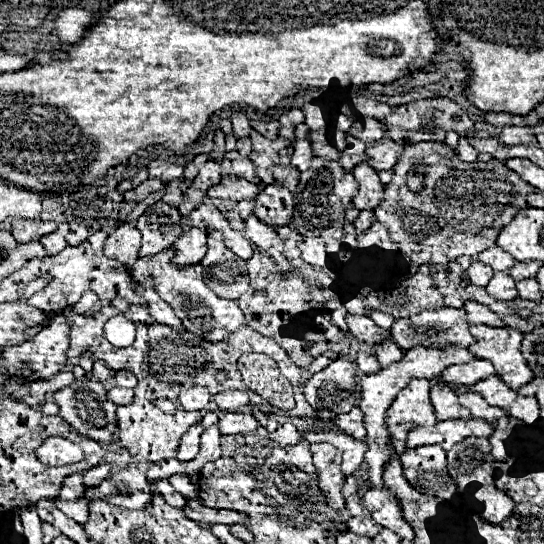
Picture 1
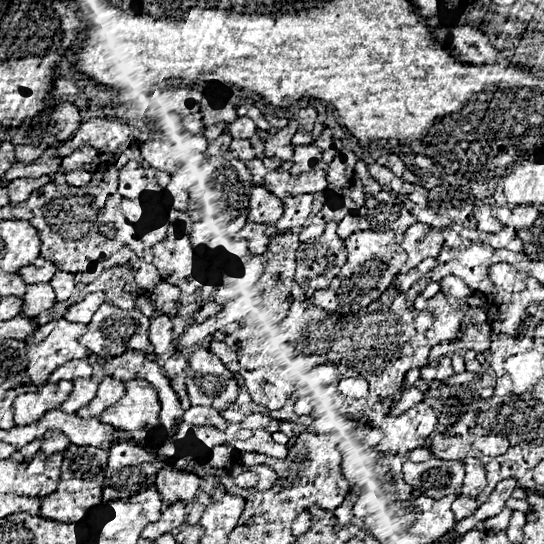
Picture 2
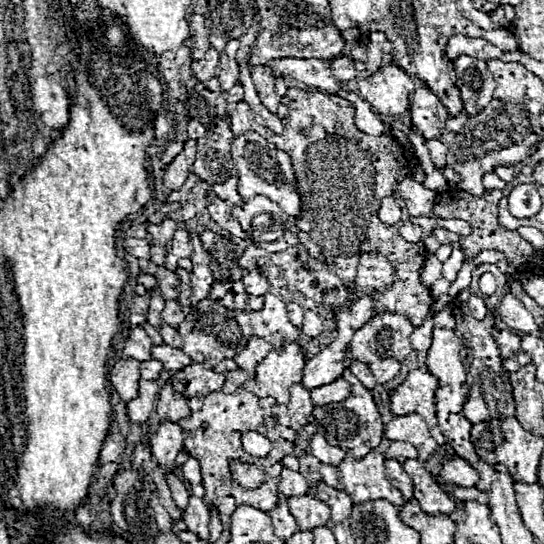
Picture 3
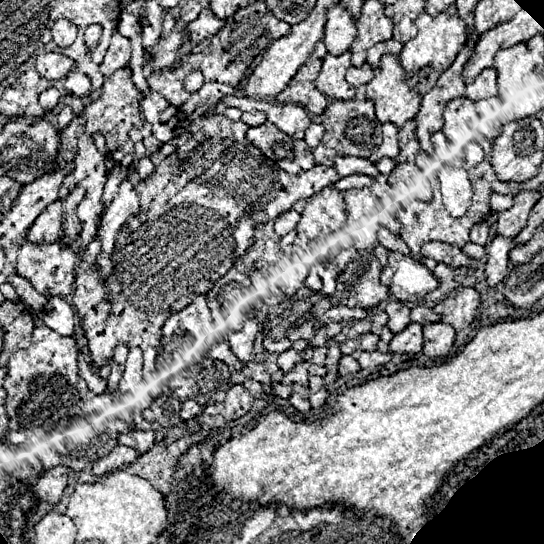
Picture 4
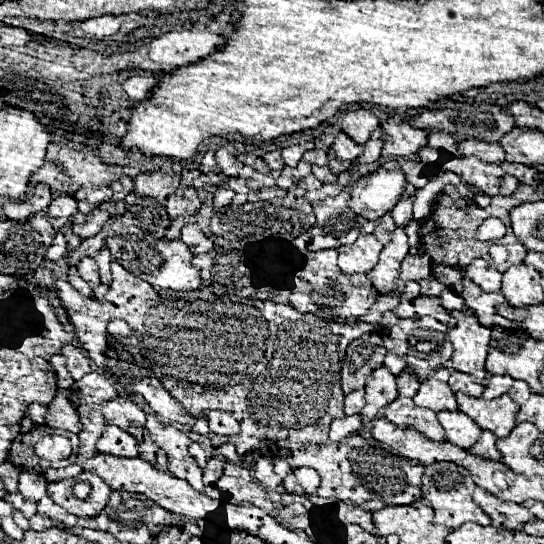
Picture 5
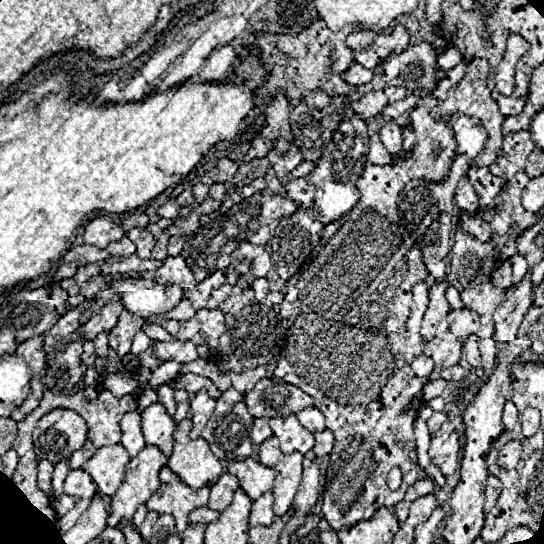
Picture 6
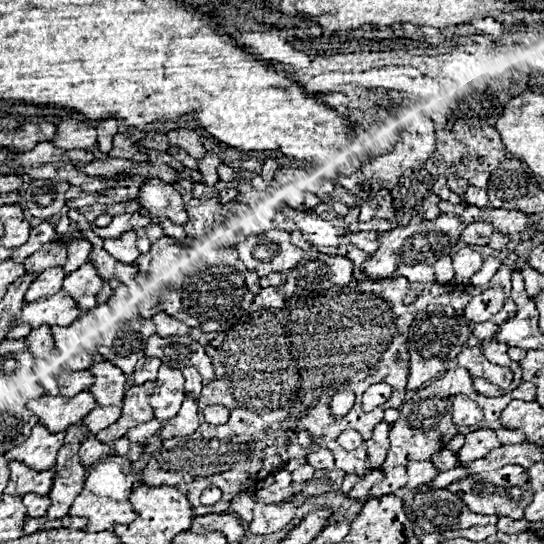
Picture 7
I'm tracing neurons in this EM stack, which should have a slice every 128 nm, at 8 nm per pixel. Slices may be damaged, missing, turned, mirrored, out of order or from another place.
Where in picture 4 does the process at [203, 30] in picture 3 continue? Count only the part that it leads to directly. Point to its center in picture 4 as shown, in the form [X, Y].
[121, 454]

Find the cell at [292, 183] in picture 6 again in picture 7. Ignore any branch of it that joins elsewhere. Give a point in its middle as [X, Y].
[368, 242]

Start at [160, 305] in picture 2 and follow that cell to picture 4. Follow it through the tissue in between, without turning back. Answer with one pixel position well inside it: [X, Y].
[211, 190]

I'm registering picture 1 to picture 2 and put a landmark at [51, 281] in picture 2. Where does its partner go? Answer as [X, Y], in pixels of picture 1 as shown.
[491, 269]

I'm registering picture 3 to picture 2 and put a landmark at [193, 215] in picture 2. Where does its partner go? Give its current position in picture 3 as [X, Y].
[225, 364]

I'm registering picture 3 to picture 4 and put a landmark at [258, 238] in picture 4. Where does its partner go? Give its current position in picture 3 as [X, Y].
[309, 282]

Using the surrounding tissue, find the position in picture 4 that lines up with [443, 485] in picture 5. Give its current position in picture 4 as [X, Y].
[284, 1]

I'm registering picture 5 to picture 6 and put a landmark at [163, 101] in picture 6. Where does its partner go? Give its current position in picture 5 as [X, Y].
[219, 81]

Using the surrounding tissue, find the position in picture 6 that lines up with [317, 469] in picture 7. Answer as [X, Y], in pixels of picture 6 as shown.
[452, 381]

